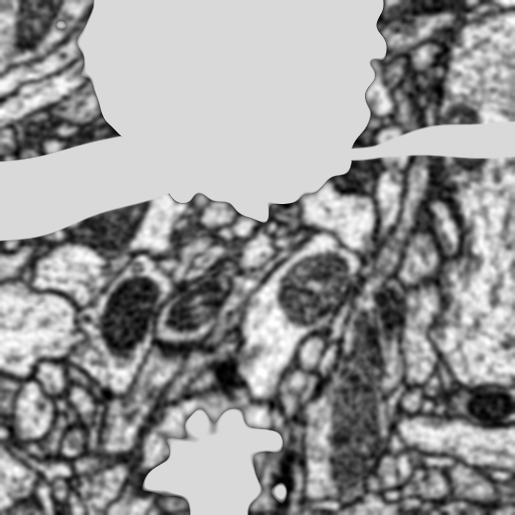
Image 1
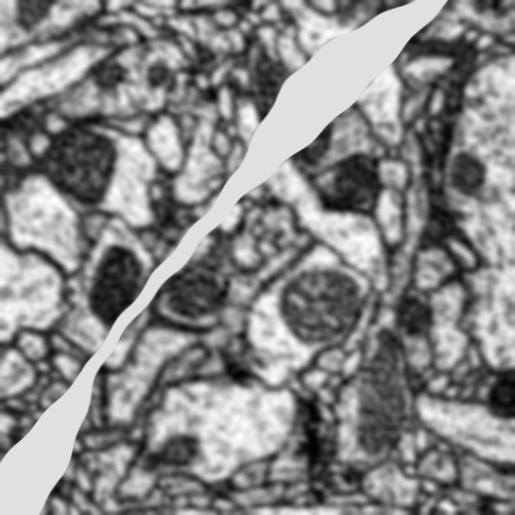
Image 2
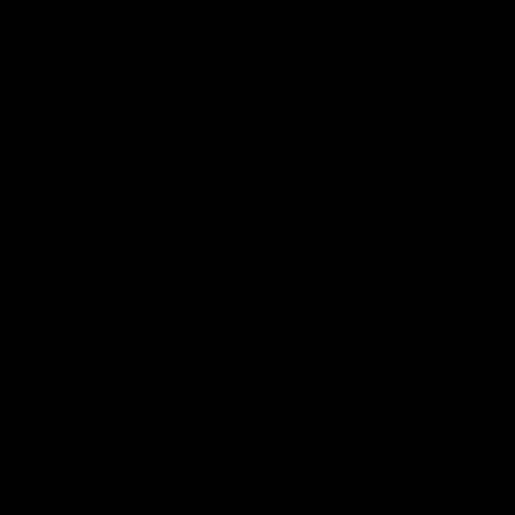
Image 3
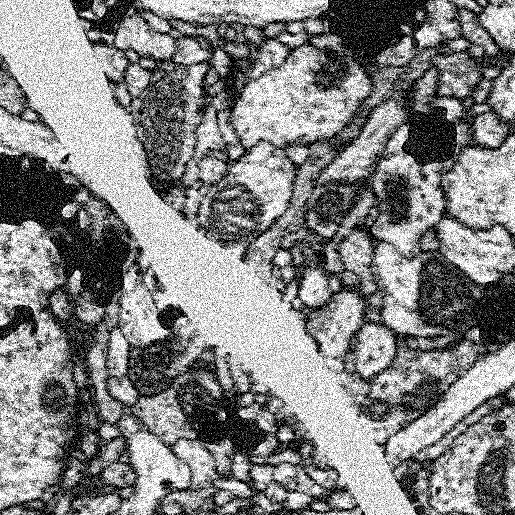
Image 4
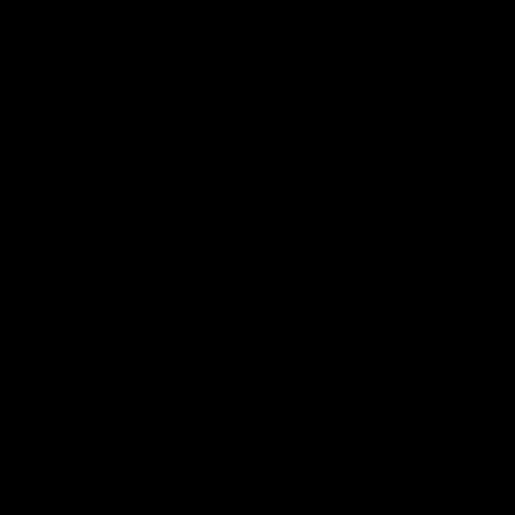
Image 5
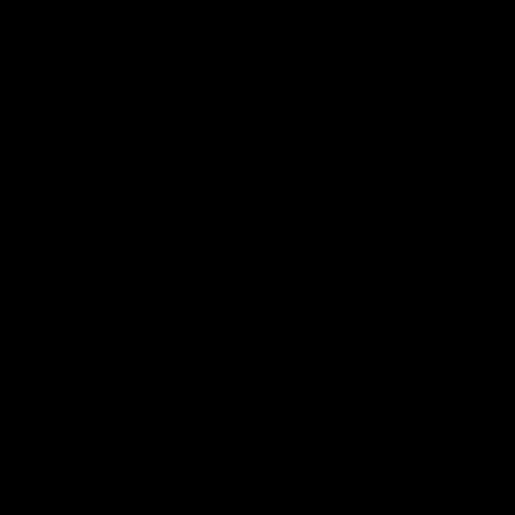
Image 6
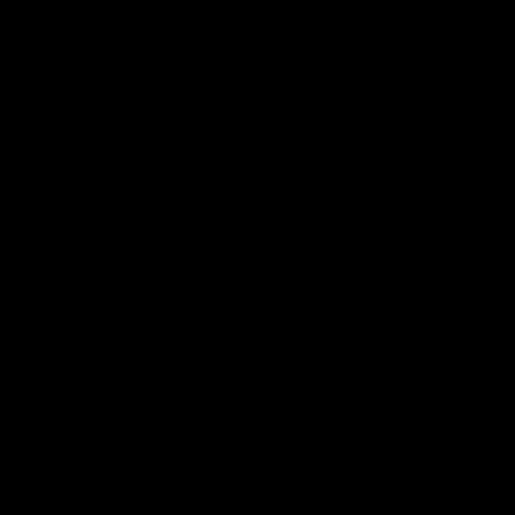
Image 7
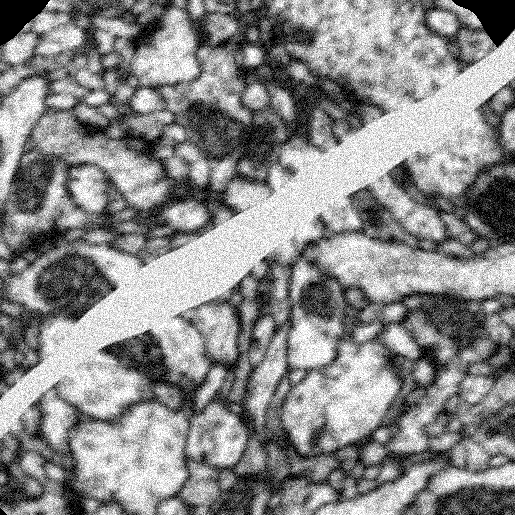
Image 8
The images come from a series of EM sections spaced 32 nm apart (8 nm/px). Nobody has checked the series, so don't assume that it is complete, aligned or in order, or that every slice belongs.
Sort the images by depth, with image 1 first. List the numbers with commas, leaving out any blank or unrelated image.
1, 2, 4, 8

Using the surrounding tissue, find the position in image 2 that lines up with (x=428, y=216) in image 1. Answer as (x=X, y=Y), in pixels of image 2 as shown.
(x=435, y=238)

